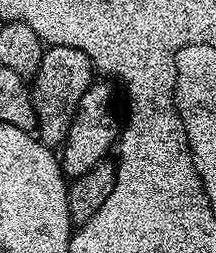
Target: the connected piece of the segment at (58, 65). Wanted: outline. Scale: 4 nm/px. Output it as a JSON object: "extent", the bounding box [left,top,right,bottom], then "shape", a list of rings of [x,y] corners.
{"extent":[31,43,95,147],"shape":[[[53,43],[46,48],[39,63],[39,71],[31,79],[33,106],[37,116],[36,132],[46,145],[57,147],[64,142],[79,107],[79,99],[83,99],[94,81],[95,70],[91,59],[87,59],[81,49],[71,47],[68,43]]]}

